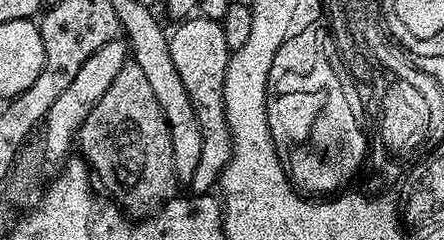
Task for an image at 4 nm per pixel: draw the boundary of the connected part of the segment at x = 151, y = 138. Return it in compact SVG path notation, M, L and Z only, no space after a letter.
M133 60L123 62L118 69L116 80L112 80L108 92L100 96L96 108L84 120L76 142L79 147L82 145L81 157L88 160L97 181L114 193L113 201L127 215L149 216L175 197L174 189L180 186L180 180L172 164L172 136L156 95L144 77L144 68Z

